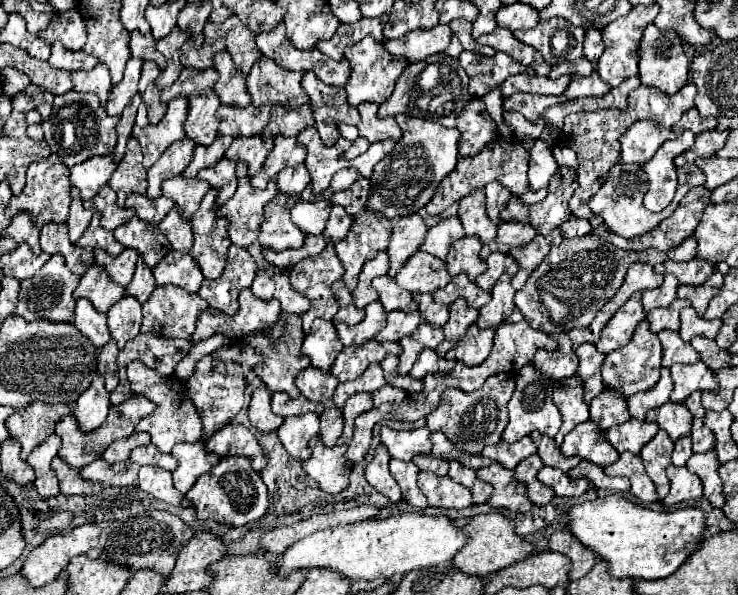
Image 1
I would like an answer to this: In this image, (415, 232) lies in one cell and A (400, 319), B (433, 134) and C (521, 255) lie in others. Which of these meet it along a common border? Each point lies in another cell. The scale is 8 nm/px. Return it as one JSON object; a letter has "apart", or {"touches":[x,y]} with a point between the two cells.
{"A":"apart","B":{"touches":[405,215]},"C":"apart"}

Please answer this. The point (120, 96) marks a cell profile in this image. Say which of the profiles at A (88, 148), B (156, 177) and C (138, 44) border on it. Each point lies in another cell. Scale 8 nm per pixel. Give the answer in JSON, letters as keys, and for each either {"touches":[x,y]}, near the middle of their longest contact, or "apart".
{"A":{"touches":[109,113]},"B":"apart","C":{"touches":[137,57]}}

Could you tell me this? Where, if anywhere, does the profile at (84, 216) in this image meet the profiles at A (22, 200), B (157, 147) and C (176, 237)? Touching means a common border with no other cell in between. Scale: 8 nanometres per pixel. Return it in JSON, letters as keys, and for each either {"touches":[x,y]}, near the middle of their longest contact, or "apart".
{"A":{"touches":[70,204]},"B":"apart","C":"apart"}

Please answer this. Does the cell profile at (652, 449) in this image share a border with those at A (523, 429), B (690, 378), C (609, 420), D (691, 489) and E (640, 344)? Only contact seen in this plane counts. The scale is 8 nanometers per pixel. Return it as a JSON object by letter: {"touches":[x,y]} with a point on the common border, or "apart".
{"A":"apart","B":"apart","C":"apart","D":{"touches":[668,480]},"E":"apart"}

